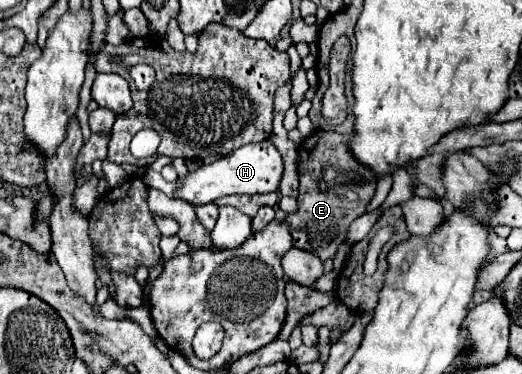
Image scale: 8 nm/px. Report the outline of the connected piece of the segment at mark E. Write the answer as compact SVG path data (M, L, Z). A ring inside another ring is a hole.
M318 129L310 137L306 137L298 147L296 171L300 179L300 187L298 187L300 209L298 213L288 215L290 233L294 239L294 247L314 253L322 261L334 259L338 247L346 239L346 231L350 223L362 213L366 213L366 205L372 199L374 187L378 183L368 169L362 169L362 165L354 161L346 145L348 139L350 139L348 135L338 135L334 131ZM332 165L334 165L334 173L332 173Z

